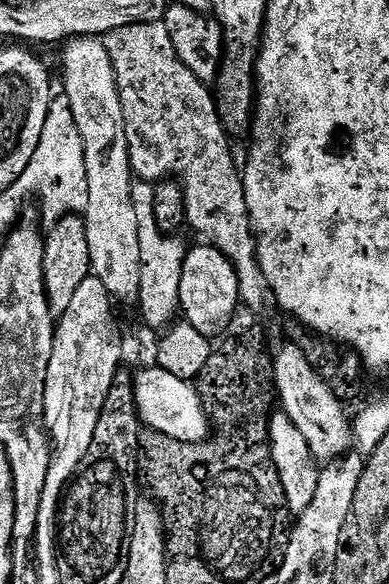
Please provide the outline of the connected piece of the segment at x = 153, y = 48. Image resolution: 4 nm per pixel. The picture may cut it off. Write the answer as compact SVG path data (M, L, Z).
M144 24L141 26L126 26L120 30L109 32L103 39L104 48L109 52L109 60L113 64L113 72L115 73L115 83L119 89L121 96L121 108L123 109L123 119L126 120L125 132L127 133L127 143L129 144L129 156L131 157L131 169L134 177L139 180L146 180L152 184L160 180L177 180L179 185L183 187L183 195L185 196L185 208L187 209L187 226L195 229L200 234L200 239L206 240L210 245L219 249L232 262L233 268L236 270L237 280L240 282L240 296L242 305L248 306L251 312L261 309L265 300L269 298L267 281L264 273L261 272L259 258L256 256L255 234L251 230L251 217L249 216L249 208L245 204L245 192L243 191L243 179L241 177L240 167L235 167L235 162L231 159L231 146L229 135L223 129L223 123L219 121L219 110L215 106L215 95L209 89L208 83L197 80L197 76L193 76L193 72L189 72L189 68L185 68L185 64L181 64L181 60L177 56L177 52L173 48L173 40L169 40L169 32L162 24Z

